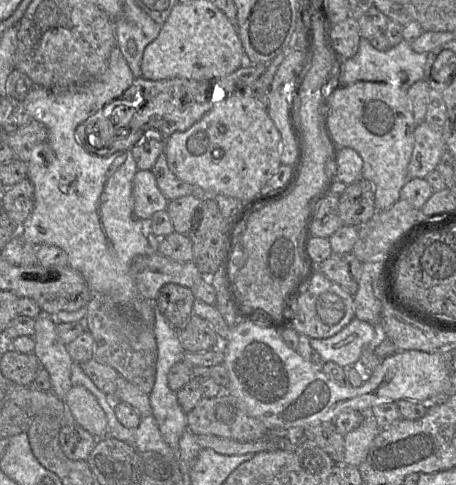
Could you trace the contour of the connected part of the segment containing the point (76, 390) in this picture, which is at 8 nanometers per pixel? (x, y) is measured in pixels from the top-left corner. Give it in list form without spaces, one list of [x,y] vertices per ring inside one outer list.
[[[72,386],[64,399],[77,424],[96,438],[107,435],[107,417],[97,398],[84,386]]]

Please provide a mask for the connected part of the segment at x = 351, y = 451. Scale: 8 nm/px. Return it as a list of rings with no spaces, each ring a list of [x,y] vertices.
[[[365,414],[359,427],[344,436],[343,463],[358,467],[366,457],[369,448],[376,438],[380,428],[372,415]]]

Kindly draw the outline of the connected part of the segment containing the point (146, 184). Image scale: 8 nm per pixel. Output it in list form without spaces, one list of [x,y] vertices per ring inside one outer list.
[[[137,170],[132,197],[134,215],[140,220],[149,220],[155,212],[166,210],[169,201],[158,188],[151,170]]]

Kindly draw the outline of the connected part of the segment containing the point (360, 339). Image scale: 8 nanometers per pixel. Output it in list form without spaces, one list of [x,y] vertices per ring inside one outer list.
[[[354,317],[346,327],[329,338],[311,338],[310,345],[324,363],[334,362],[345,369],[357,363],[363,351],[372,348],[379,337],[378,327]]]

